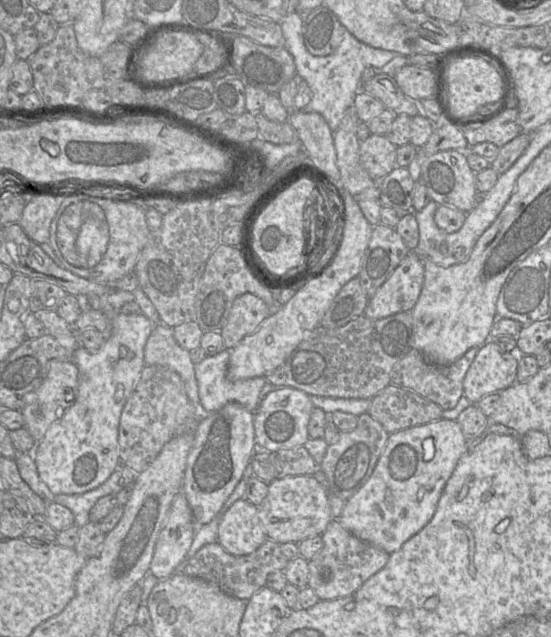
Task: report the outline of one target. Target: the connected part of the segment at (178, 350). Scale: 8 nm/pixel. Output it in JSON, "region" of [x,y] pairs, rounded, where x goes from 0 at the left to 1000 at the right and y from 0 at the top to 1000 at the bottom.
{"region":[[[283,509],[261,548],[263,573],[305,576],[328,592],[343,628],[361,636],[359,603],[354,592],[354,573],[347,567],[345,551],[319,537],[314,515]]]}

